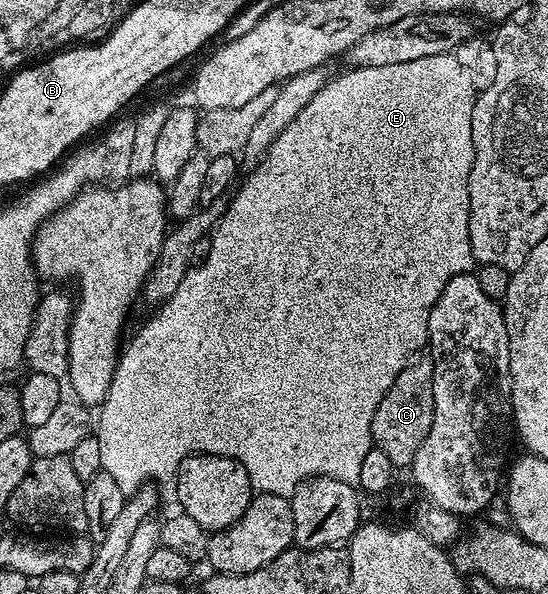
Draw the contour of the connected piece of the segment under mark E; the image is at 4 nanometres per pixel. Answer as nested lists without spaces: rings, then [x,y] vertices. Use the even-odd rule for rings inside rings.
[[[454,53],[429,55],[425,59],[413,59],[413,63],[389,63],[389,67],[351,67],[346,71],[348,73],[343,73],[340,77],[339,74],[332,76],[327,85],[321,87],[321,91],[317,91],[317,95],[313,95],[313,99],[309,99],[309,107],[305,107],[305,111],[301,111],[301,115],[297,115],[297,119],[293,119],[293,123],[289,123],[289,127],[285,127],[285,131],[281,131],[281,135],[277,135],[273,147],[269,147],[263,160],[248,172],[251,174],[244,179],[243,186],[241,186],[241,181],[238,188],[234,190],[235,198],[231,202],[229,200],[226,202],[223,216],[219,218],[219,224],[210,232],[212,247],[209,255],[204,261],[198,262],[187,270],[187,277],[181,279],[181,287],[177,287],[177,291],[173,291],[171,298],[152,312],[155,314],[140,327],[139,334],[131,342],[128,340],[122,346],[119,361],[115,365],[115,374],[109,383],[109,391],[105,395],[103,404],[97,409],[97,436],[101,443],[103,472],[113,475],[117,487],[121,487],[124,498],[132,497],[142,485],[160,483],[159,481],[165,480],[166,477],[167,480],[174,478],[181,463],[194,453],[221,455],[239,461],[241,467],[245,467],[251,480],[251,488],[255,493],[268,493],[290,498],[302,481],[308,481],[310,477],[317,476],[341,479],[341,483],[358,486],[361,463],[373,447],[371,428],[373,427],[373,411],[377,411],[377,403],[381,403],[381,399],[385,399],[385,391],[389,391],[389,387],[393,387],[393,379],[397,379],[397,375],[401,375],[404,367],[417,356],[422,350],[419,348],[422,345],[424,348],[428,344],[429,311],[433,307],[433,303],[437,303],[441,291],[445,291],[445,285],[449,283],[449,279],[462,273],[470,273],[476,268],[477,262],[469,243],[469,175],[473,171],[473,159],[475,158],[471,124],[473,123],[473,107],[477,91],[473,87],[473,83],[469,83],[465,70],[457,64]]]

